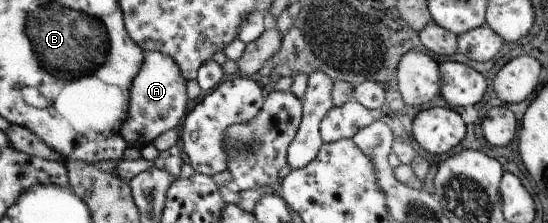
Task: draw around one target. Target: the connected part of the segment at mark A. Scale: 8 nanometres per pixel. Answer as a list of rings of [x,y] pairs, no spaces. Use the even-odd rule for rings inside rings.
[[[157,50],[144,52],[144,55],[142,69],[131,87],[128,116],[120,129],[128,146],[140,151],[146,145],[153,144],[162,133],[179,127],[188,107],[187,82],[176,61]]]

